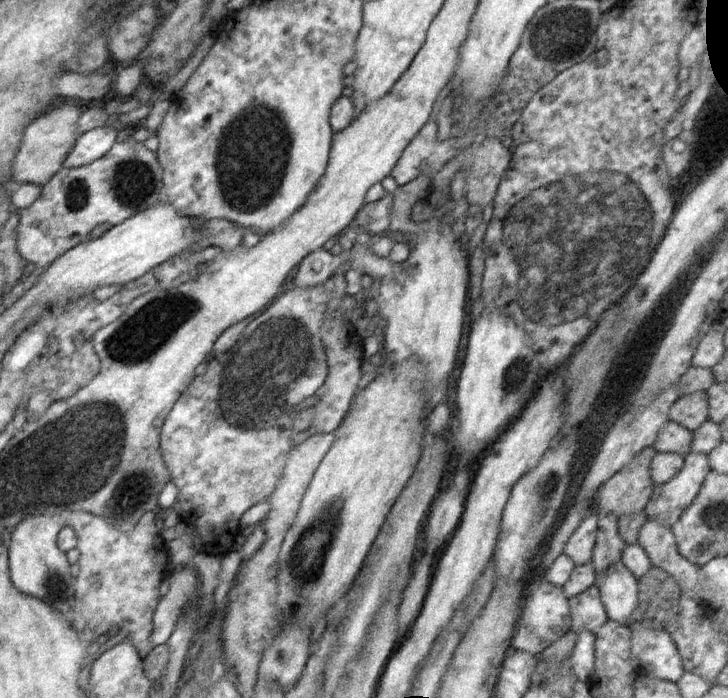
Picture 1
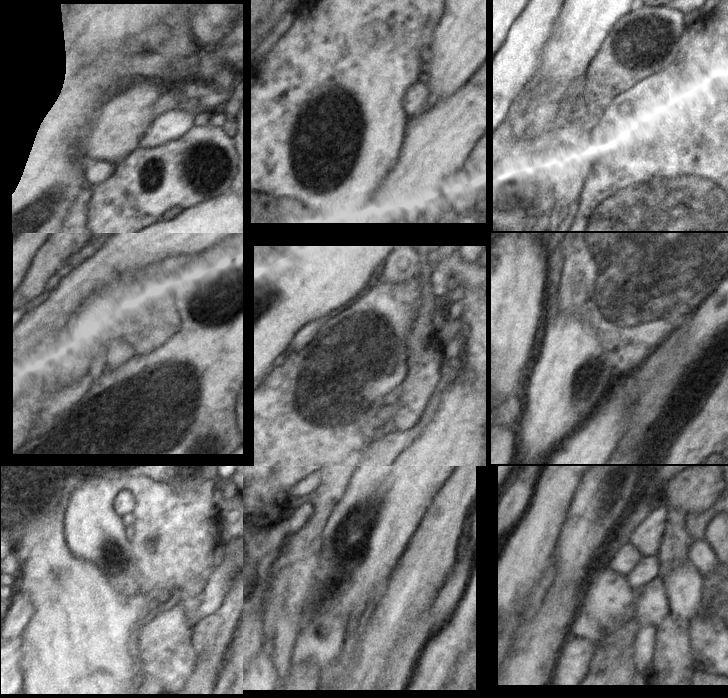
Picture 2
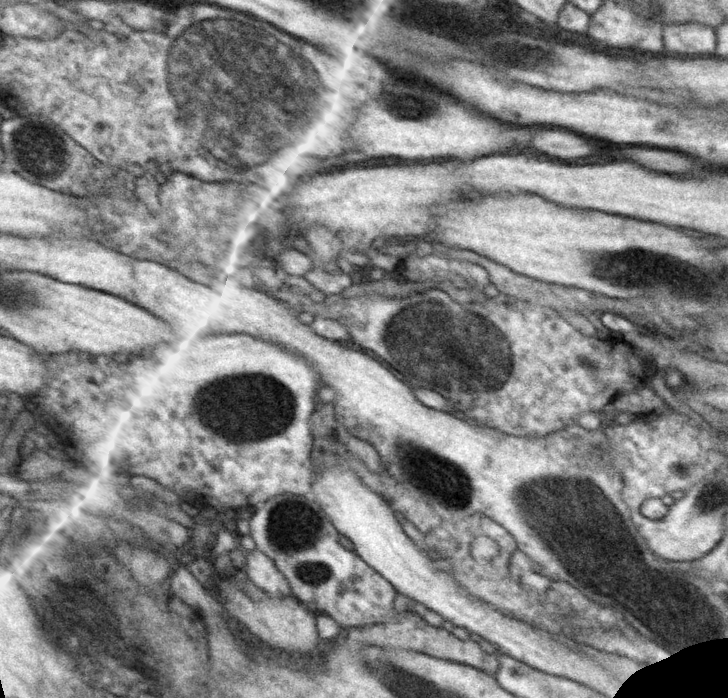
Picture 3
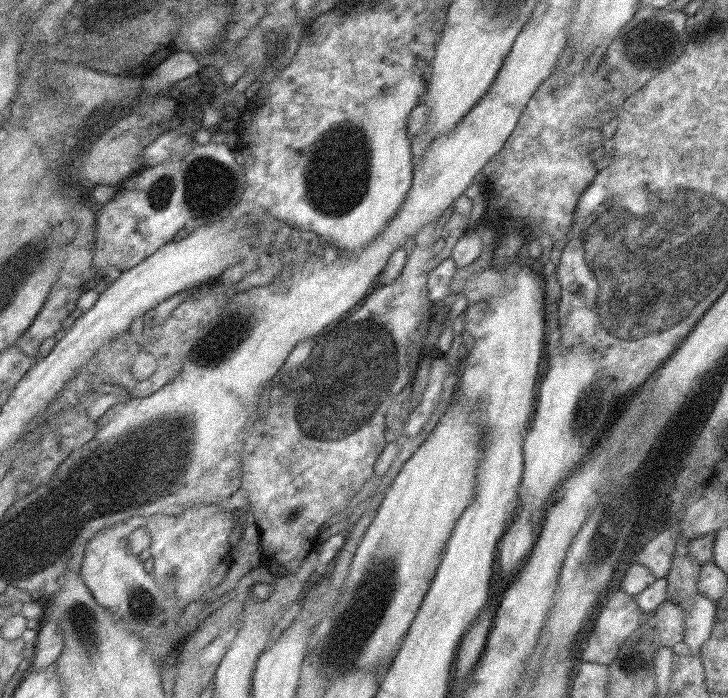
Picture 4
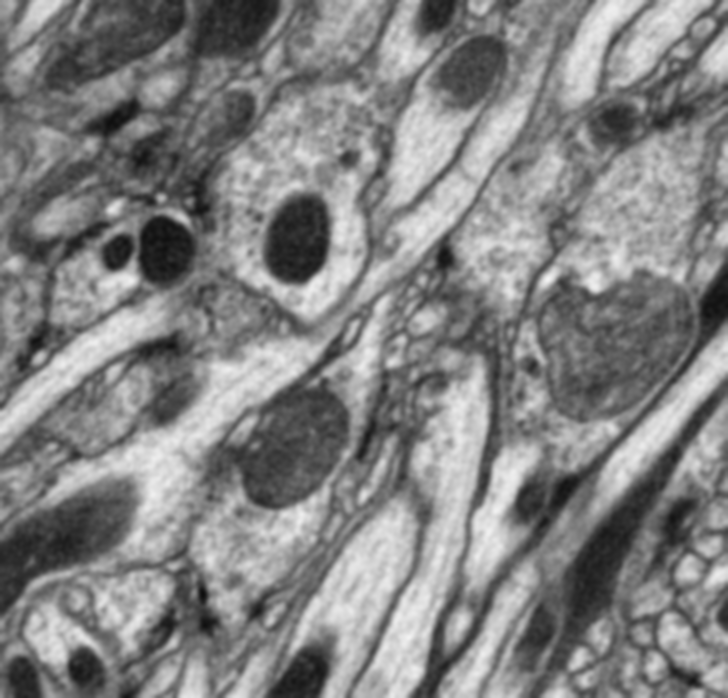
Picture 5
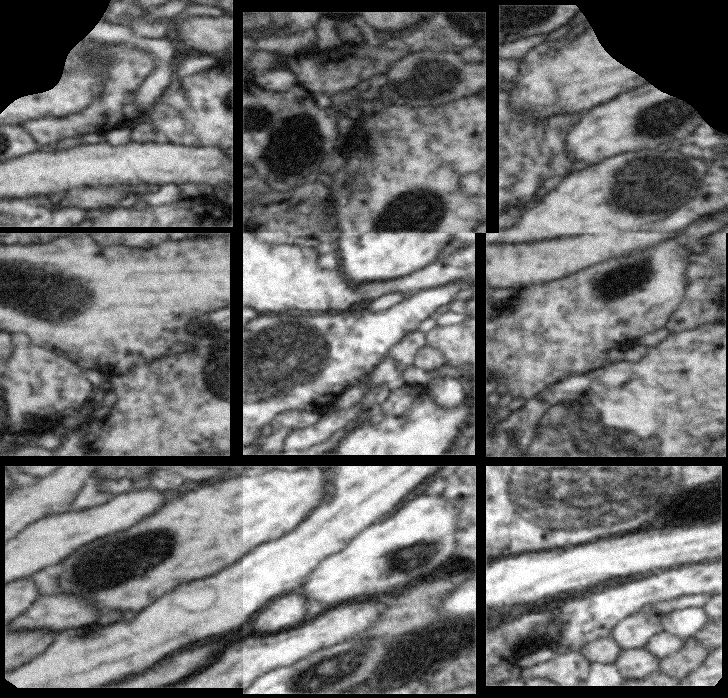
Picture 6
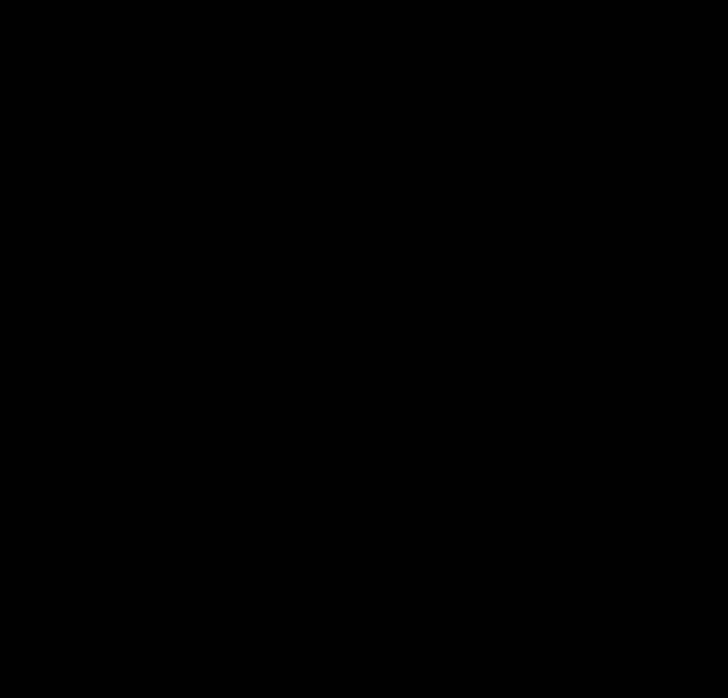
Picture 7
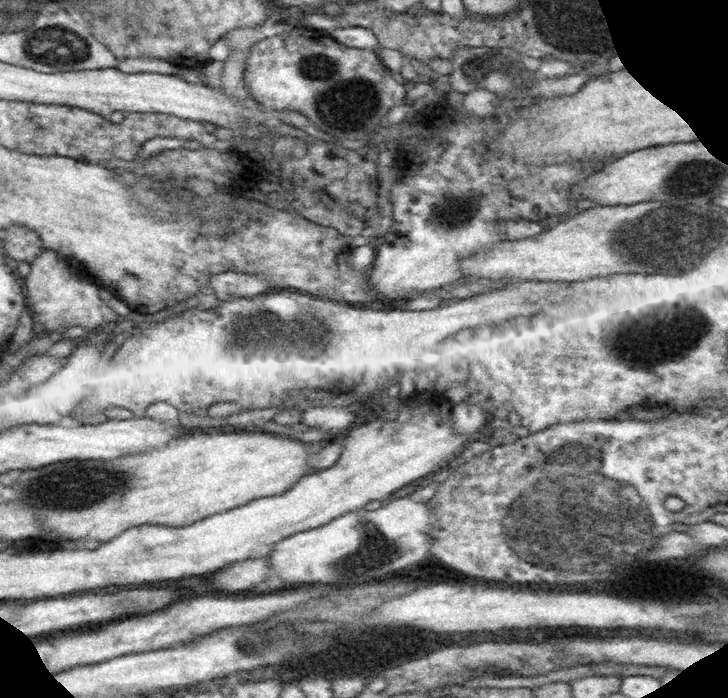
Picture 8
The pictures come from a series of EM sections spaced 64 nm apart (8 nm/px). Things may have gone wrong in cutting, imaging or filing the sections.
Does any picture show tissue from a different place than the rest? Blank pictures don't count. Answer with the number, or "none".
none

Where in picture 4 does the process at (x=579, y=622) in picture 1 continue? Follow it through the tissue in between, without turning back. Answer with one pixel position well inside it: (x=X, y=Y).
(x=670, y=620)

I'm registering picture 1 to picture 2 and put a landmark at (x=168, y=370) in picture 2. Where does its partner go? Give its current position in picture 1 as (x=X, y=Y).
(x=90, y=411)

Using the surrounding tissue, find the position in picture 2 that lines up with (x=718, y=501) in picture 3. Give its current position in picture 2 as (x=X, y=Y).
(x=112, y=567)

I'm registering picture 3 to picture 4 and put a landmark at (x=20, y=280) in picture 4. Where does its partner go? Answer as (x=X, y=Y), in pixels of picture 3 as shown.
(x=430, y=688)

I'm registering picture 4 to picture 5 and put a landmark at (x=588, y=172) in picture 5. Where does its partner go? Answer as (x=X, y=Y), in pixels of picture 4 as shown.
(x=626, y=93)

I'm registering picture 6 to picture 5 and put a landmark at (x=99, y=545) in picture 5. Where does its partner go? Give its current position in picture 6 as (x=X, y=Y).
(x=51, y=318)

